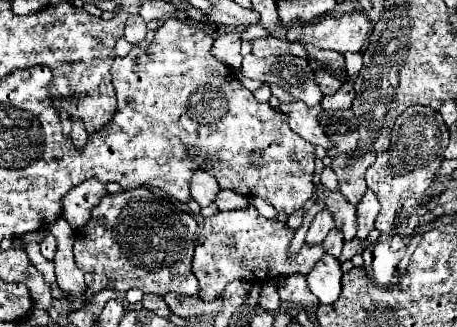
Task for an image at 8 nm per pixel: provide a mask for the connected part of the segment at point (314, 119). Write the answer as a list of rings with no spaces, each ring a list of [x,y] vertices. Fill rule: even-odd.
[[[293,99],[289,103],[281,103],[279,111],[283,115],[287,115],[287,123],[289,127],[303,137],[305,141],[309,141],[311,145],[321,145],[323,149],[327,149],[331,143],[327,139],[327,135],[323,133],[321,125],[319,125],[319,113],[321,107],[307,107],[305,103],[301,103],[299,99]]]

